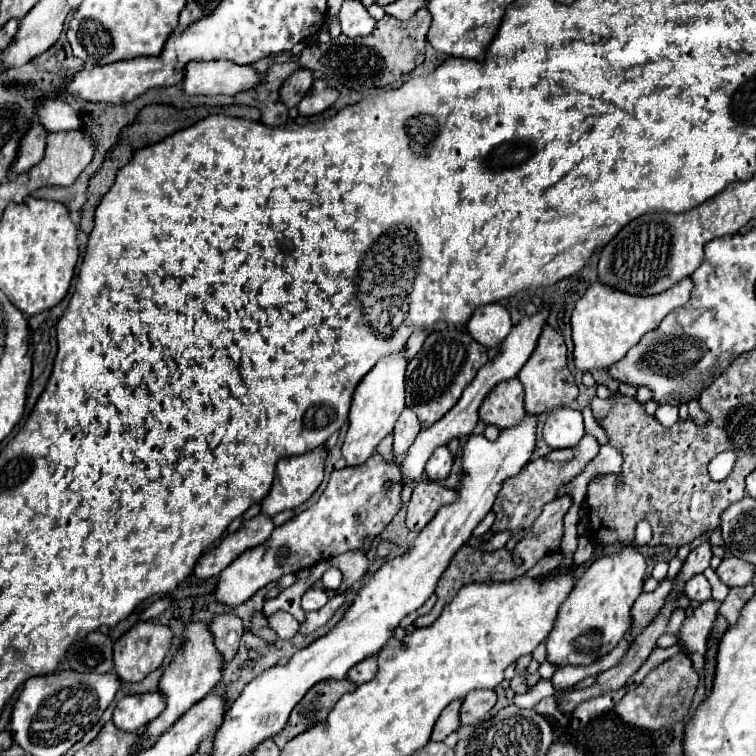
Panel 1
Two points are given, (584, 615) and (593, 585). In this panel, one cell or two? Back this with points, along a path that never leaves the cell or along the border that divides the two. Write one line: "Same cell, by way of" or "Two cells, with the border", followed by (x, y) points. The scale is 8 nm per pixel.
Same cell, by way of (584, 600)

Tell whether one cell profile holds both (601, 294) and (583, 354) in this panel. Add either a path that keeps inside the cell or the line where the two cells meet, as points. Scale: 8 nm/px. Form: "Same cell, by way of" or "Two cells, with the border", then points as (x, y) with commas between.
Same cell, by way of (596, 312), (584, 323)

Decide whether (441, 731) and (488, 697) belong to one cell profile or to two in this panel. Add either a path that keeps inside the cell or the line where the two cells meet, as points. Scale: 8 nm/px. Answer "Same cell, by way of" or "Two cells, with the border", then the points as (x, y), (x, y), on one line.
Two cells, with the border (461, 725), (460, 711), (463, 703), (462, 699)

